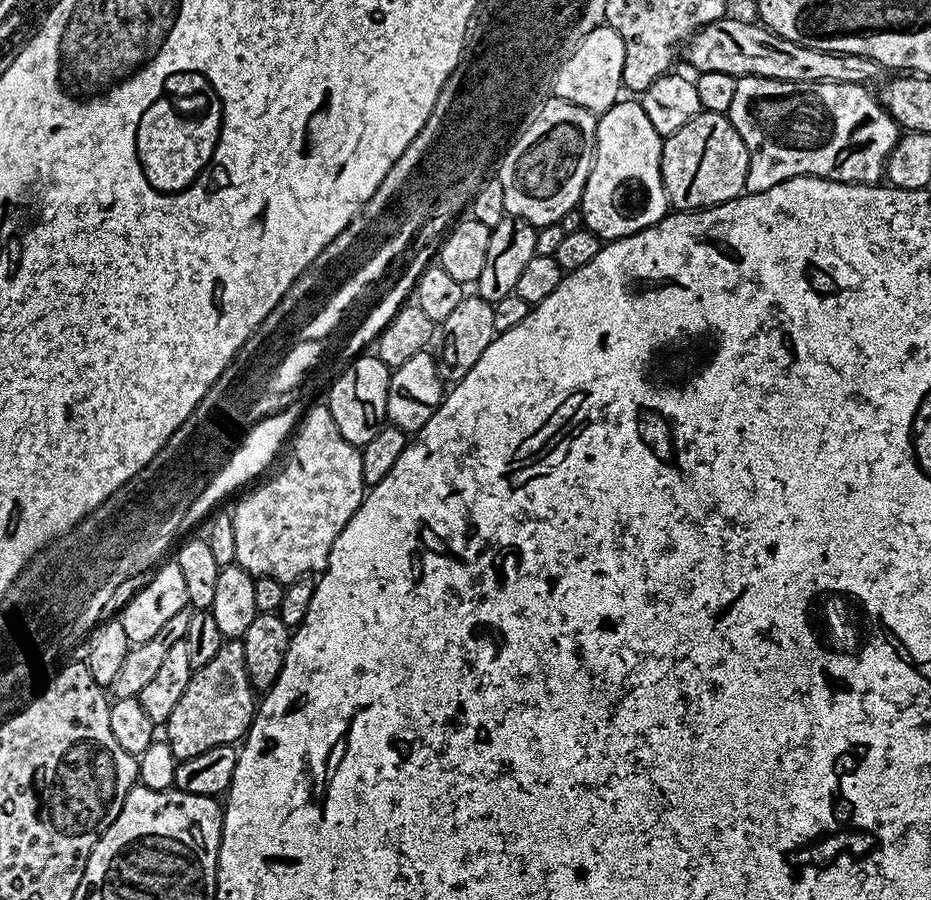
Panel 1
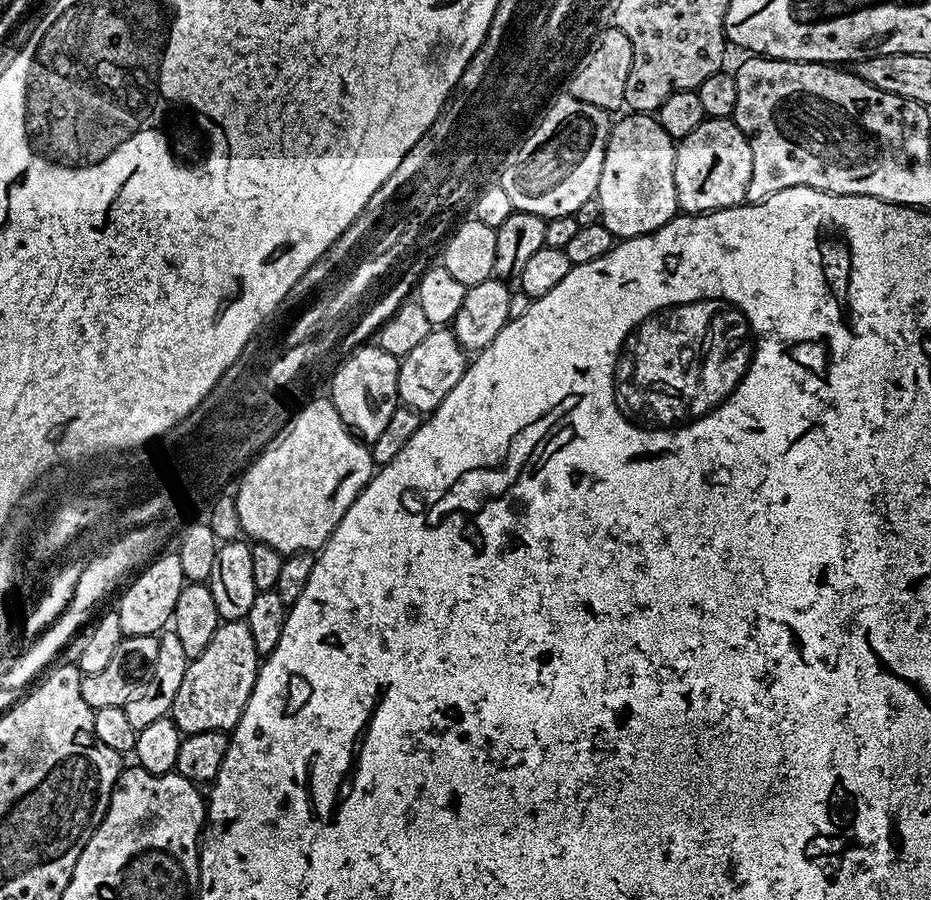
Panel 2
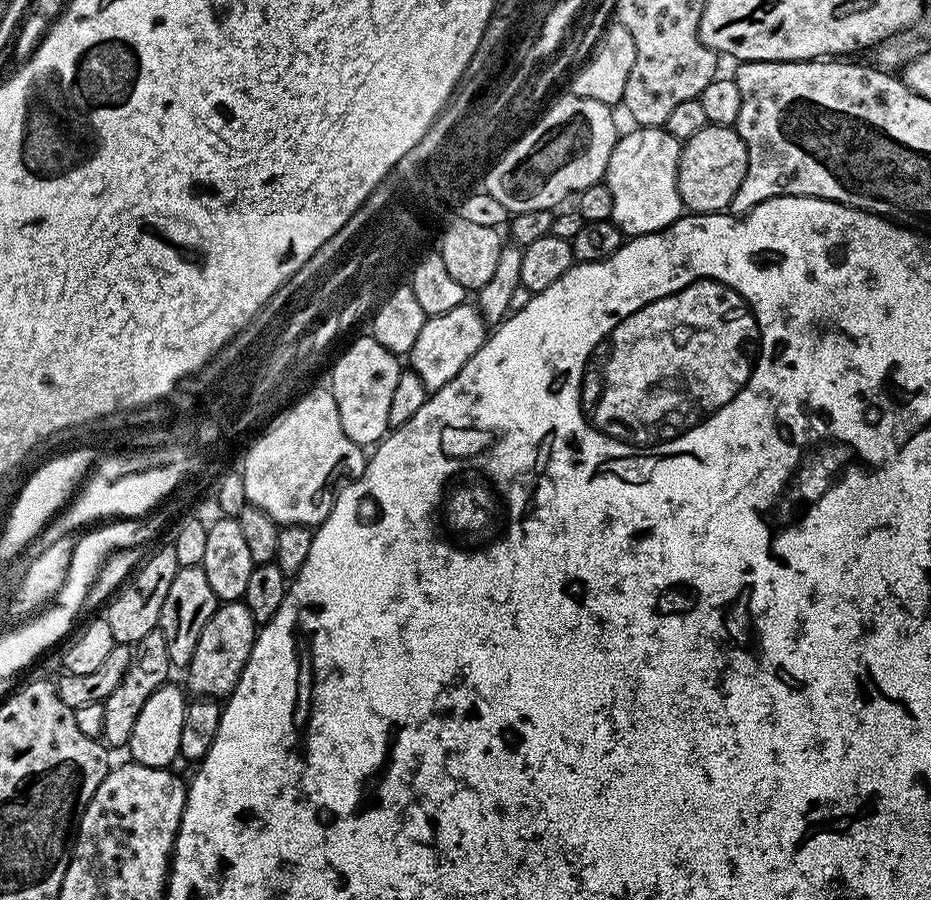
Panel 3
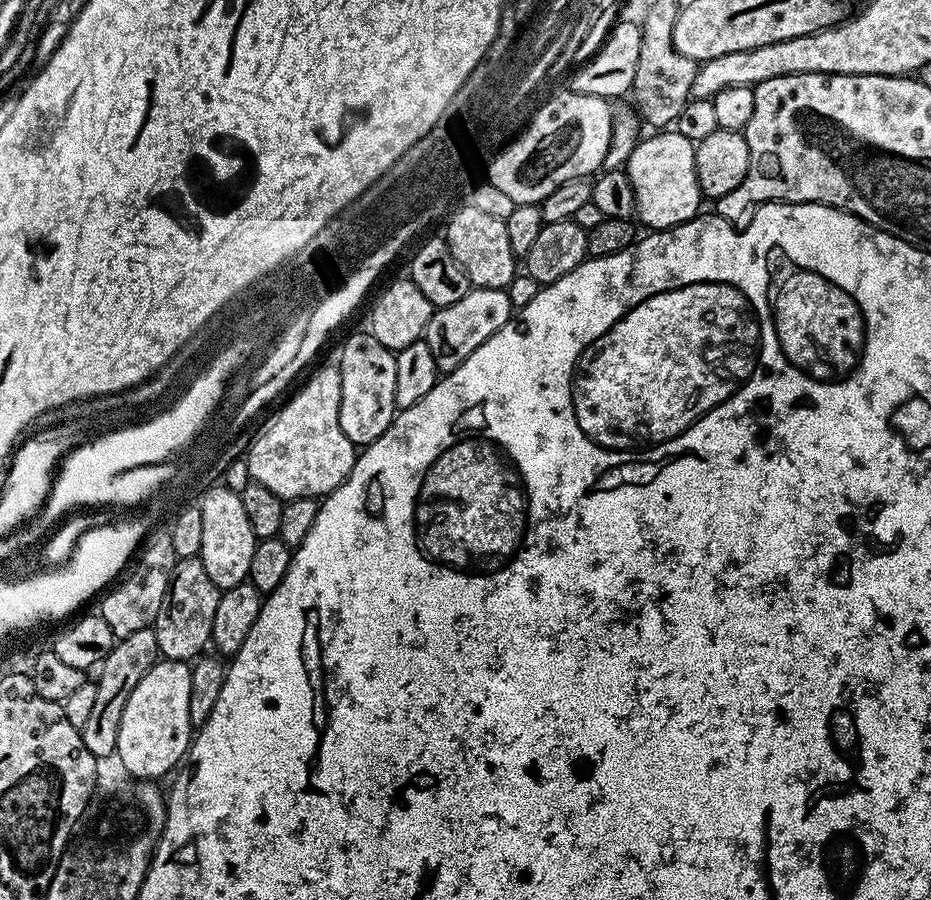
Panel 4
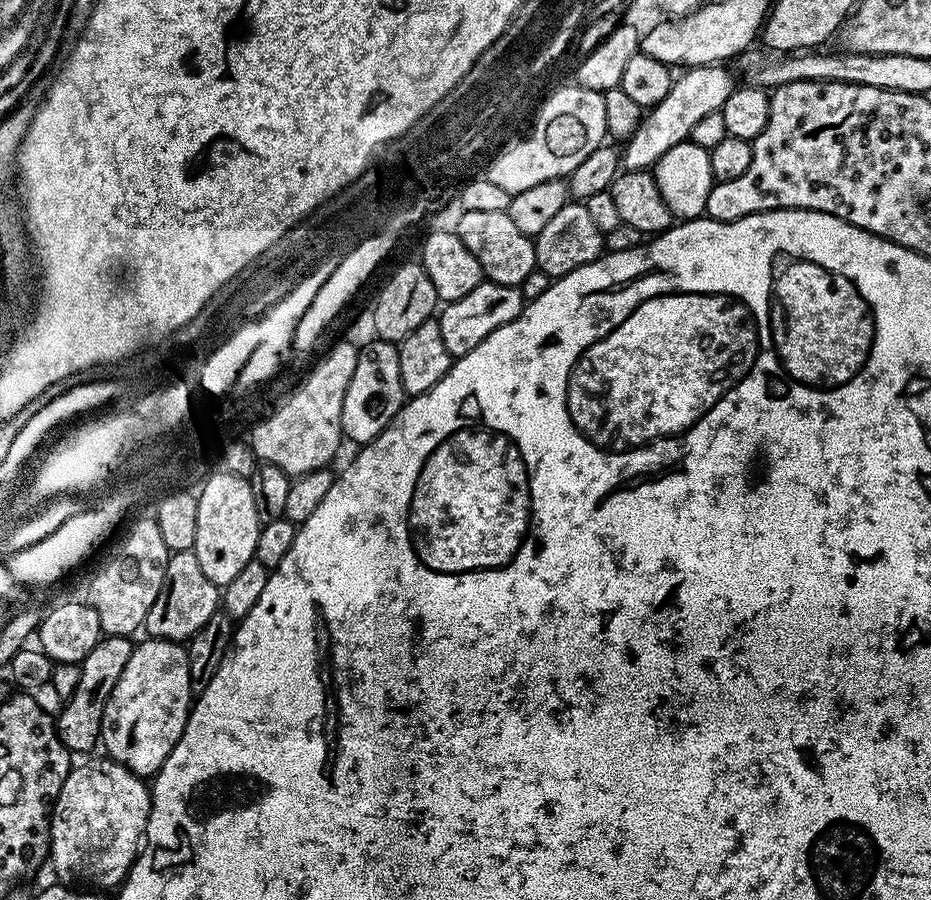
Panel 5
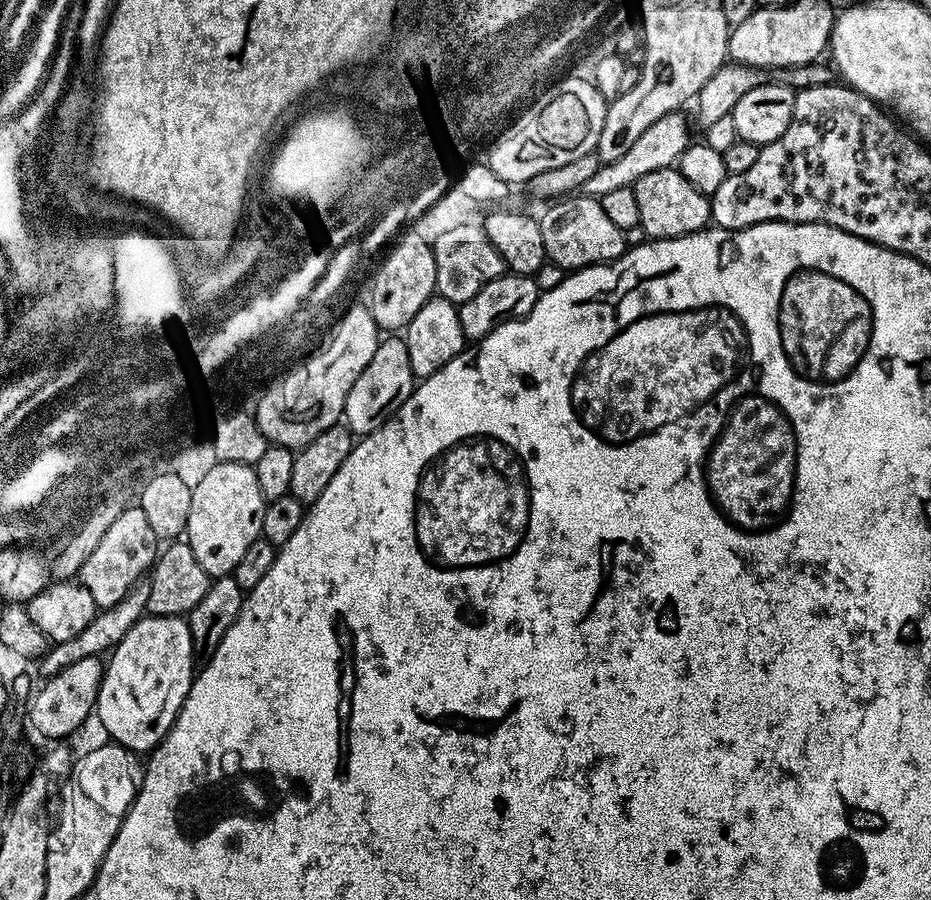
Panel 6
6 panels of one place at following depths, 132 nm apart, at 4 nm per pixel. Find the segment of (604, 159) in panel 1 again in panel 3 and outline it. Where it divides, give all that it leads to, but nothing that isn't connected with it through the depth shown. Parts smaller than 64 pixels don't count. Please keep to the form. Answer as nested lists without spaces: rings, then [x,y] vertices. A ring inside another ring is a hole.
[[[639,126],[631,129],[617,139],[614,150],[610,154],[608,168],[604,172],[610,194],[614,194],[614,210],[612,220],[624,231],[625,237],[645,236],[651,232],[660,232],[669,228],[675,220],[682,215],[680,191],[676,181],[676,165],[680,163],[681,141],[676,140],[663,127],[642,128]]]

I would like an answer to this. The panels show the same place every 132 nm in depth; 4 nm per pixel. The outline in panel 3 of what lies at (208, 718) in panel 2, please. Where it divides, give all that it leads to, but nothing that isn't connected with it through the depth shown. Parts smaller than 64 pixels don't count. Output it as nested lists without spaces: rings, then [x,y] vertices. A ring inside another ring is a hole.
[[[243,600],[217,603],[214,614],[210,614],[210,622],[202,626],[202,638],[198,638],[194,658],[190,658],[188,663],[187,691],[196,698],[228,697],[234,686],[238,686],[238,678],[250,658],[257,631],[257,622]]]

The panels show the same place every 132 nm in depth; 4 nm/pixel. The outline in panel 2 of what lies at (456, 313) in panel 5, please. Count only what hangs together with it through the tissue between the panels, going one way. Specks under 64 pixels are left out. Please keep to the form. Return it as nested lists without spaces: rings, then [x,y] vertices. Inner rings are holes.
[[[437,327],[400,360],[400,369],[396,375],[396,399],[403,407],[430,414],[444,401],[446,394],[458,386],[465,367],[466,353],[456,341],[456,335],[447,327]]]

